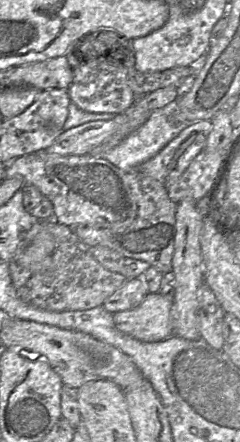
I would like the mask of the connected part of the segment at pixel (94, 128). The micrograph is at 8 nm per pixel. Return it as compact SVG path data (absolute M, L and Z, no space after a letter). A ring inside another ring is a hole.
M120 113L110 120L91 121L61 133L44 151L60 156L87 155L126 122L126 114Z

